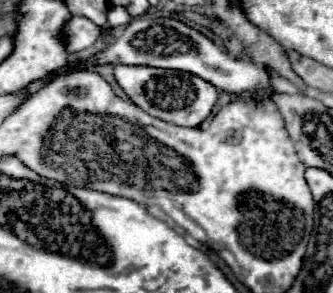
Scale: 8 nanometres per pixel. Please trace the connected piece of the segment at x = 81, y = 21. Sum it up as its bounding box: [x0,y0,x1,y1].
[64,16,100,52]

